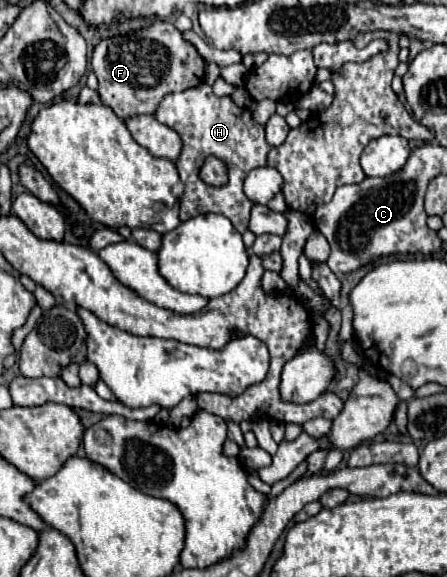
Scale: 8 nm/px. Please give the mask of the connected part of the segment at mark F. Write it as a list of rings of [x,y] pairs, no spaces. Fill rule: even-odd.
[[[156,20],[140,30],[102,38],[92,54],[92,70],[100,82],[98,94],[102,104],[110,106],[122,120],[134,114],[154,114],[166,94],[202,84],[204,68],[206,62],[170,20]]]

